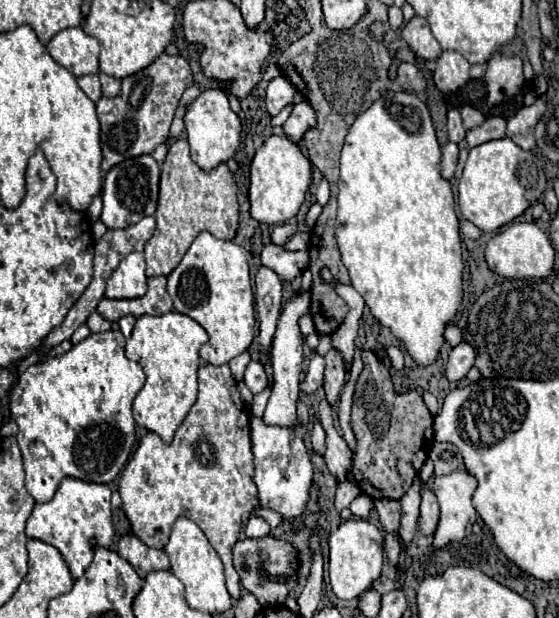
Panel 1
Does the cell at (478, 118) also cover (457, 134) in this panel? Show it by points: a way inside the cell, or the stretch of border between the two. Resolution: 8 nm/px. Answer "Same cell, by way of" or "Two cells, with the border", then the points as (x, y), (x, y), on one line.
Two cells, with the border (458, 108), (464, 129), (467, 130)

